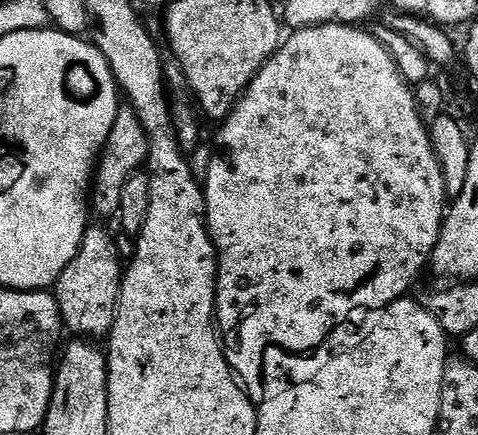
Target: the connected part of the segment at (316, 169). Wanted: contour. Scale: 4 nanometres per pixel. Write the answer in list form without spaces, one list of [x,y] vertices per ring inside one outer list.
[[[327,23],[321,27],[292,31],[289,36],[268,58],[247,91],[236,100],[228,118],[219,124],[220,132],[216,135],[208,177],[202,183],[208,233],[218,256],[215,322],[233,374],[243,384],[252,403],[257,405],[266,398],[263,369],[269,347],[275,345],[285,352],[311,353],[329,339],[344,318],[347,320],[373,307],[389,307],[395,299],[403,299],[411,292],[408,290],[419,277],[420,270],[429,266],[450,203],[446,181],[428,136],[428,127],[416,106],[413,84],[404,79],[394,57],[375,39],[371,30],[350,23]]]

